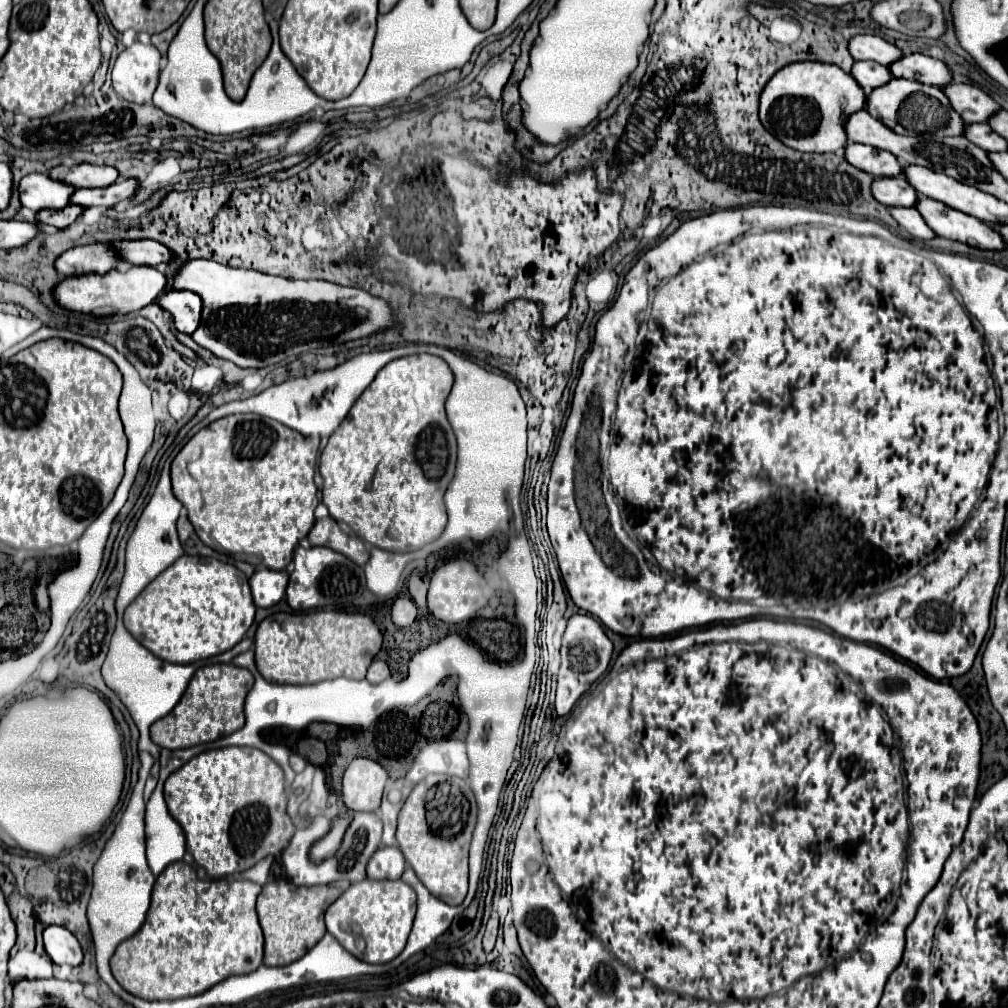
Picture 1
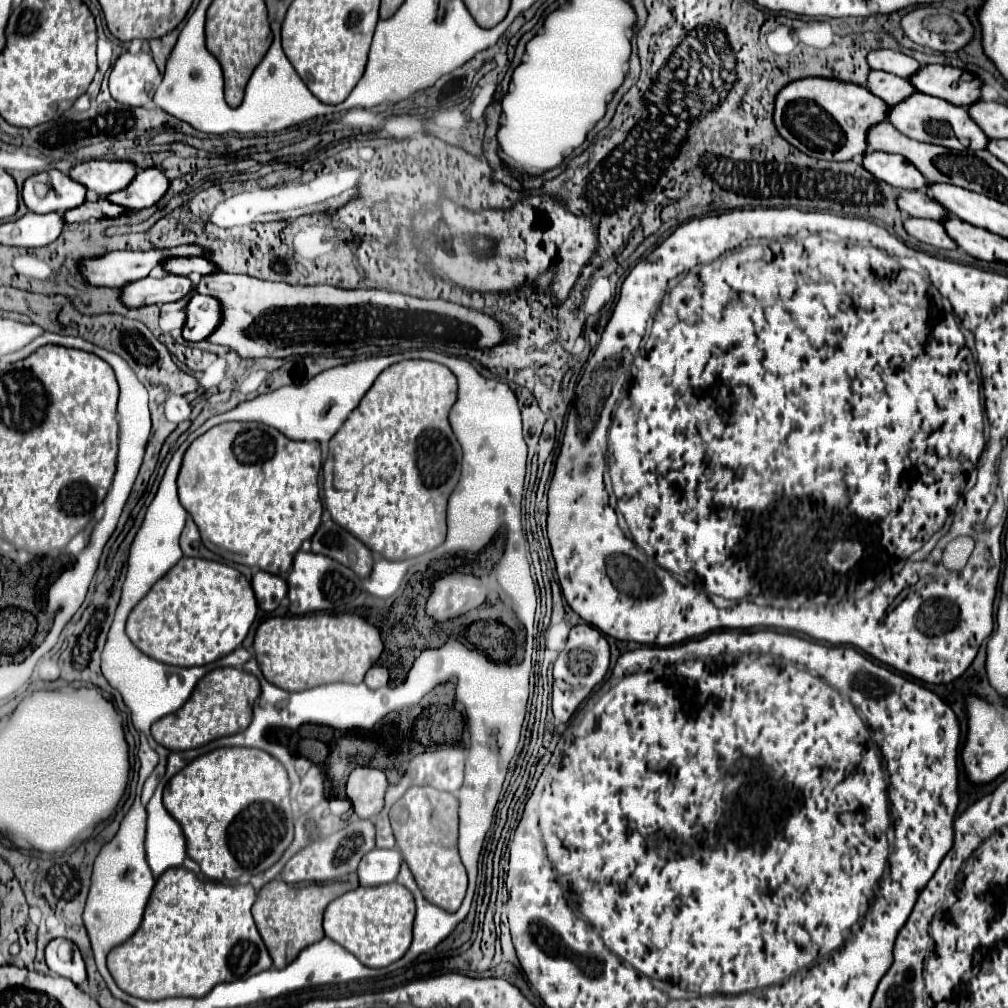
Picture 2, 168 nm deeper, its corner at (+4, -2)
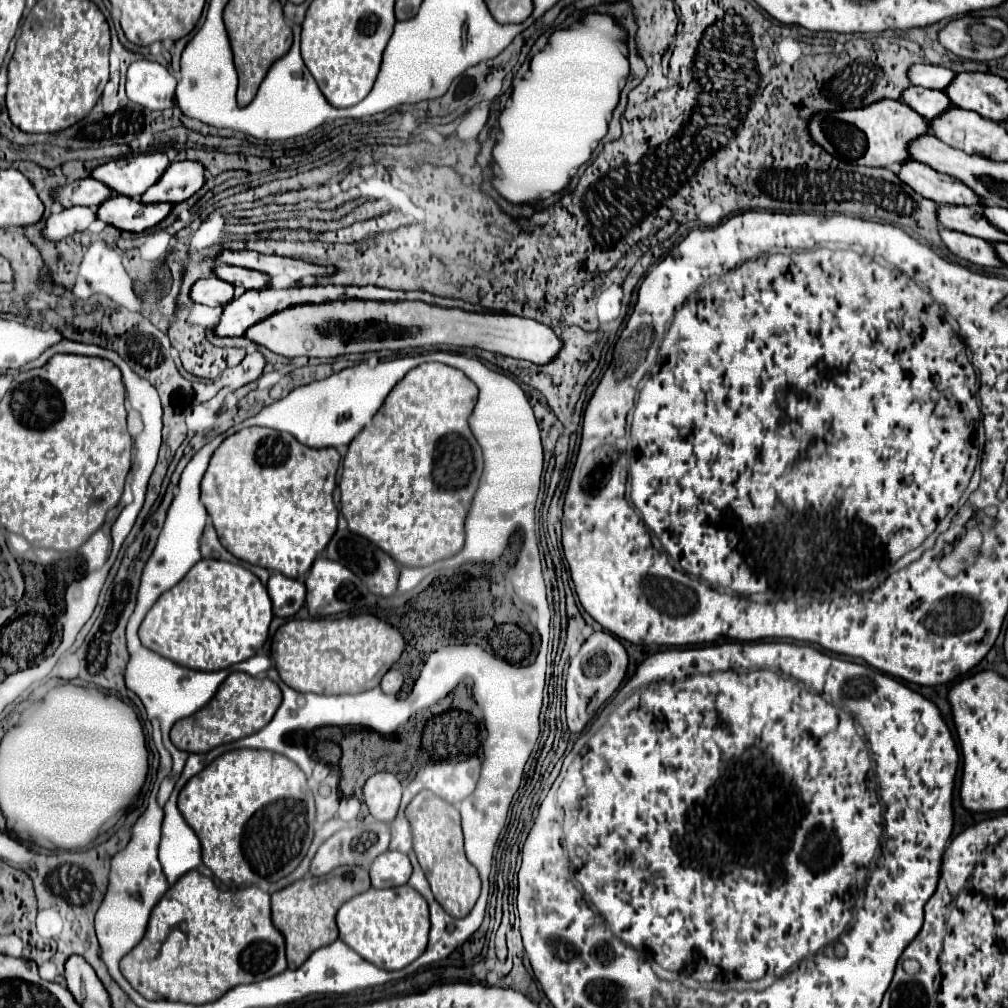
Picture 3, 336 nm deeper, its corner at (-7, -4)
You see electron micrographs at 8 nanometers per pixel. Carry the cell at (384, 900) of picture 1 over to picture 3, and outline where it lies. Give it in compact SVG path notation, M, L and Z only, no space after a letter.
M409 884L385 890L369 888L339 908L336 924L339 938L365 960L385 970L401 970L425 952L429 936L429 908L425 898Z

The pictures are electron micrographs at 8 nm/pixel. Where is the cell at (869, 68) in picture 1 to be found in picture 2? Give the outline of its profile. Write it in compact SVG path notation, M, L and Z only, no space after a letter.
M870 70L866 88L890 106L898 104L900 100L908 98L914 92L914 86L908 80L902 80L900 76L890 76L888 72L878 72L878 70Z

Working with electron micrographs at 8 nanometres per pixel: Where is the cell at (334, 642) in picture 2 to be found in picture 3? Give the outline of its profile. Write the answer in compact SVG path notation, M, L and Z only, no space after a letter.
M373 614L345 616L337 620L291 620L277 630L271 642L271 656L277 662L281 680L301 694L359 694L377 688L385 672L401 658L403 650L405 640L401 632Z

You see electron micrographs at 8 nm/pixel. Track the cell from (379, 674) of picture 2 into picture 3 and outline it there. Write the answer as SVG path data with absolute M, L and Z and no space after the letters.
M389 670L381 680L381 690L385 694L397 694L403 686L403 674L399 670Z

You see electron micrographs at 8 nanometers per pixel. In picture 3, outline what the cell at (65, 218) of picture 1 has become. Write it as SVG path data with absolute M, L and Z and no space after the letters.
M117 194L99 206L97 216L119 230L143 232L165 220L171 208L173 206L169 206L169 202L153 202L153 206L143 206L139 200Z

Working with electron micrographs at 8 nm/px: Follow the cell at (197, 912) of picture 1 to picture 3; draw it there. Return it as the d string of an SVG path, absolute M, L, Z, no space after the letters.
M197 870L187 872L157 902L151 912L143 940L123 956L121 972L129 984L147 1000L177 1000L185 1004L207 1004L221 998L239 984L259 982L287 968L283 934L271 922L271 896L257 886L221 892L211 878Z

